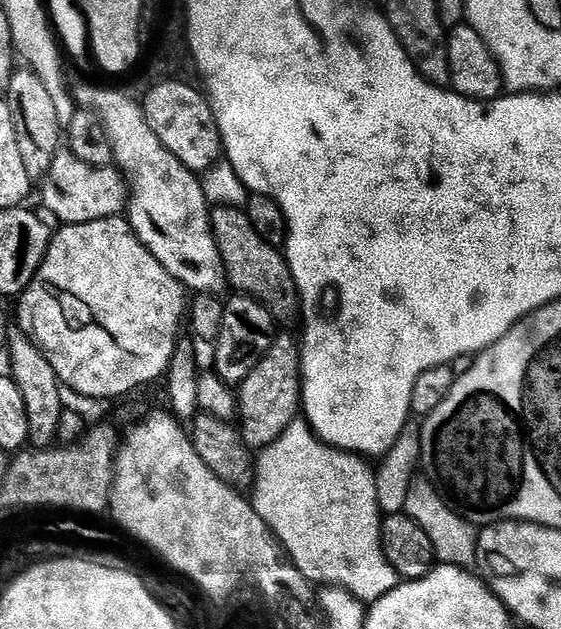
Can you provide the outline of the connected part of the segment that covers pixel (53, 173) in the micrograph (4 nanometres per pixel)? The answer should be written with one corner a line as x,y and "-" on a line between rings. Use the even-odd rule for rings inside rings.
60,148
57,152
49,172
44,174
41,179
41,185
43,185
44,208
53,217
60,218
58,220
60,223
68,226
85,224
102,218
113,218
122,215
129,206
129,186
125,181
124,175
118,169
111,166
90,166
85,164
81,160
77,160
77,156
73,156
73,152
66,148

